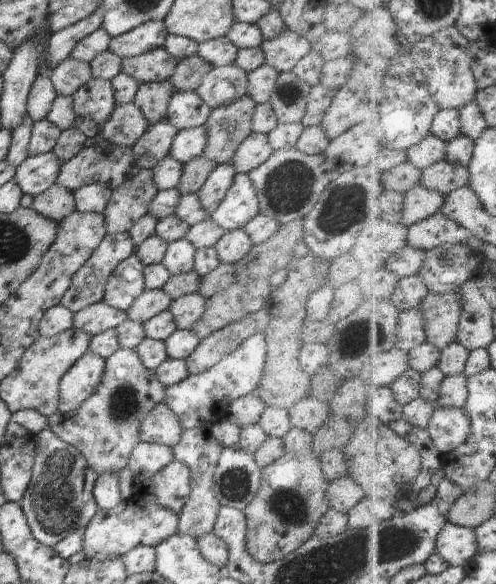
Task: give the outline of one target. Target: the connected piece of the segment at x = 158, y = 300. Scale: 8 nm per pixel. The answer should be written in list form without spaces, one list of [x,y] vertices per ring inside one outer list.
[[[163,289],[144,290],[127,309],[128,319],[143,324],[151,317],[169,309],[172,299]]]

